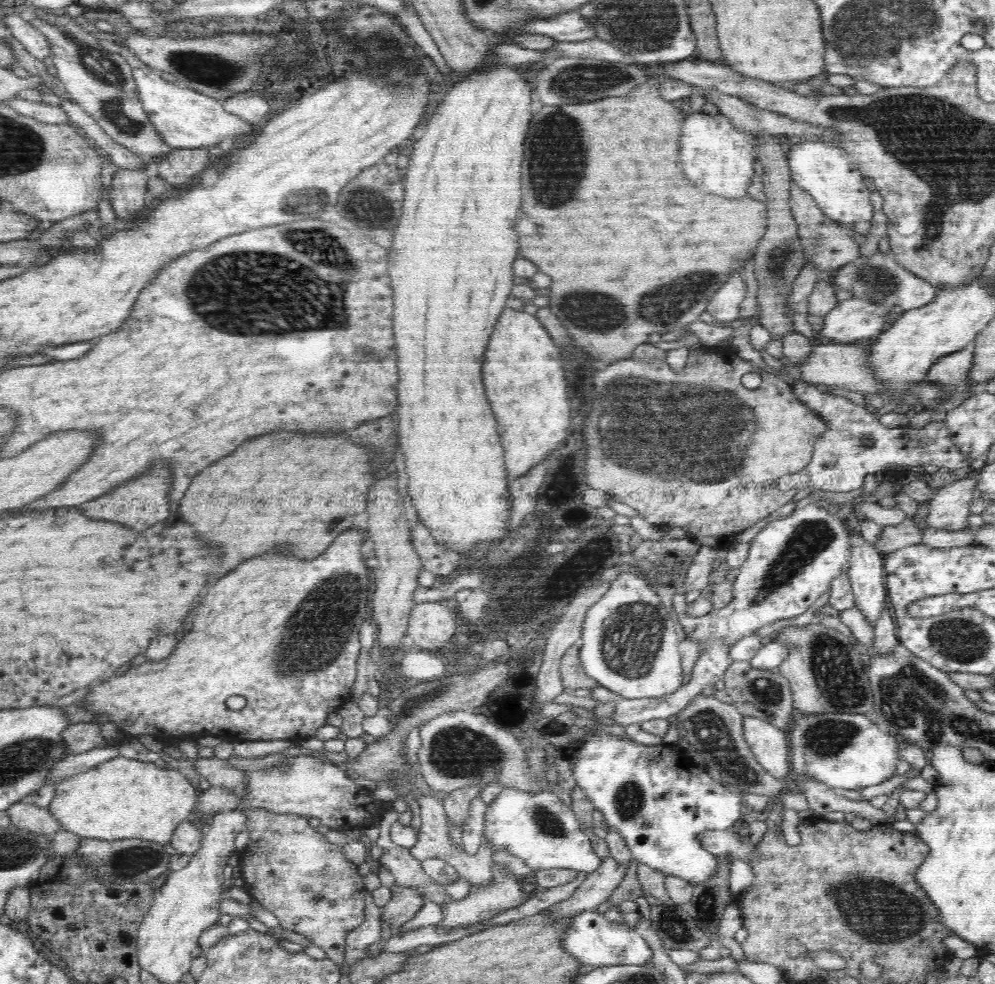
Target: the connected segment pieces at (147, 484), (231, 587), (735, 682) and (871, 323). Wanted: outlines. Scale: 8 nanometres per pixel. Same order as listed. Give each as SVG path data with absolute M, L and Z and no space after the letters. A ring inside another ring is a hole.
M158 464L154 470L148 470L140 478L126 480L124 484L116 486L114 490L94 498L88 502L79 505L79 510L84 516L92 520L105 520L114 524L122 524L130 530L142 532L148 530L151 525L162 520L166 520L172 512L169 509L168 492L171 484L171 472L168 470L168 464Z
M352 526L345 532L346 534L341 534L342 538L339 537L336 542L330 544L330 548L322 556L318 556L310 562L300 562L292 556L276 556L272 552L264 554L264 556L258 556L258 558L252 558L250 562L242 562L242 566L238 566L236 570L232 570L230 574L220 578L216 584L206 588L206 596L202 596L202 602L196 610L194 626L178 642L178 646L172 650L172 654L168 658L164 658L160 662L148 659L138 668L130 668L130 670L122 673L122 676L100 680L98 684L94 682L90 686L90 692L81 700L81 705L94 715L107 716L123 735L140 736L140 734L148 734L164 746L171 746L177 741L180 743L186 739L196 741L196 739L207 735L220 737L223 741L229 741L230 743L234 741L272 739L301 740L314 737L316 731L326 724L328 716L334 714L334 712L338 713L341 704L350 699L352 686L354 686L356 676L358 676L356 662L358 662L358 656L364 651L358 640L358 630L364 624L364 620L371 620L370 594L373 594L373 589L370 590L372 588L370 569L362 561L363 555L361 552L364 552L361 547L364 545L362 530ZM230 696L244 696L246 706L240 710L231 710L226 705L226 700Z
M731 661L724 673L724 689L733 705L745 716L759 718L788 733L795 714L789 682L777 670L756 669L750 661Z
M851 297L824 317L820 333L822 341L828 343L866 343L880 336L893 319L893 313L884 306Z

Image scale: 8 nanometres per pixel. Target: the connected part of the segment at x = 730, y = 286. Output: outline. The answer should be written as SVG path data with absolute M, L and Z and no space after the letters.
M734 274L720 292L714 294L706 308L704 317L716 324L728 324L732 321L739 323L740 304L746 299L748 287L740 274Z

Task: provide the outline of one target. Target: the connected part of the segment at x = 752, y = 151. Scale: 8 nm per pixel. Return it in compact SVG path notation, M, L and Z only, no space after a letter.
M691 113L684 120L684 136L680 138L680 166L684 168L688 178L698 182L706 192L718 196L744 196L755 174L756 149L753 146L753 137L736 130L722 113Z

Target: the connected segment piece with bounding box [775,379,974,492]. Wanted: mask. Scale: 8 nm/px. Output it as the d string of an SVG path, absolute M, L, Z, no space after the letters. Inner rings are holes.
M802 379L798 380L792 380L790 381L792 384L792 390L793 393L796 395L796 398L800 400L800 402L806 404L810 408L810 410L814 411L814 413L818 413L822 419L824 419L824 422L826 422L827 429L814 441L814 450L813 450L813 455L811 456L810 462L802 469L800 472L794 473L794 474L787 474L785 477L779 478L776 482L776 485L780 490L787 490L787 489L799 489L799 488L804 488L804 489L821 489L825 491L835 491L835 492L850 492L851 490L856 490L857 488L860 488L863 485L864 482L864 477L868 473L873 473L878 472L878 470L884 472L886 474L886 478L888 479L888 475L893 473L896 475L900 475L908 470L911 470L912 467L920 467L925 464L932 464L934 466L939 466L939 468L942 468L943 466L946 469L949 469L950 471L954 471L957 468L964 468L964 466L971 466L972 461L974 458L970 458L969 456L966 456L965 454L962 454L960 452L960 449L958 446L956 446L951 440L951 434L949 434L949 430L947 429L947 426L945 425L945 421L942 422L930 422L924 426L924 428L914 428L910 426L909 424L903 427L895 427L895 428L888 428L884 427L879 421L878 418L872 413L870 413L865 407L862 406L857 406L854 404L852 401L847 400L846 398L839 396L839 395L834 395L833 393L827 392L825 389L821 389L818 386L810 385ZM864 440L870 440L872 442L871 445L864 445Z

